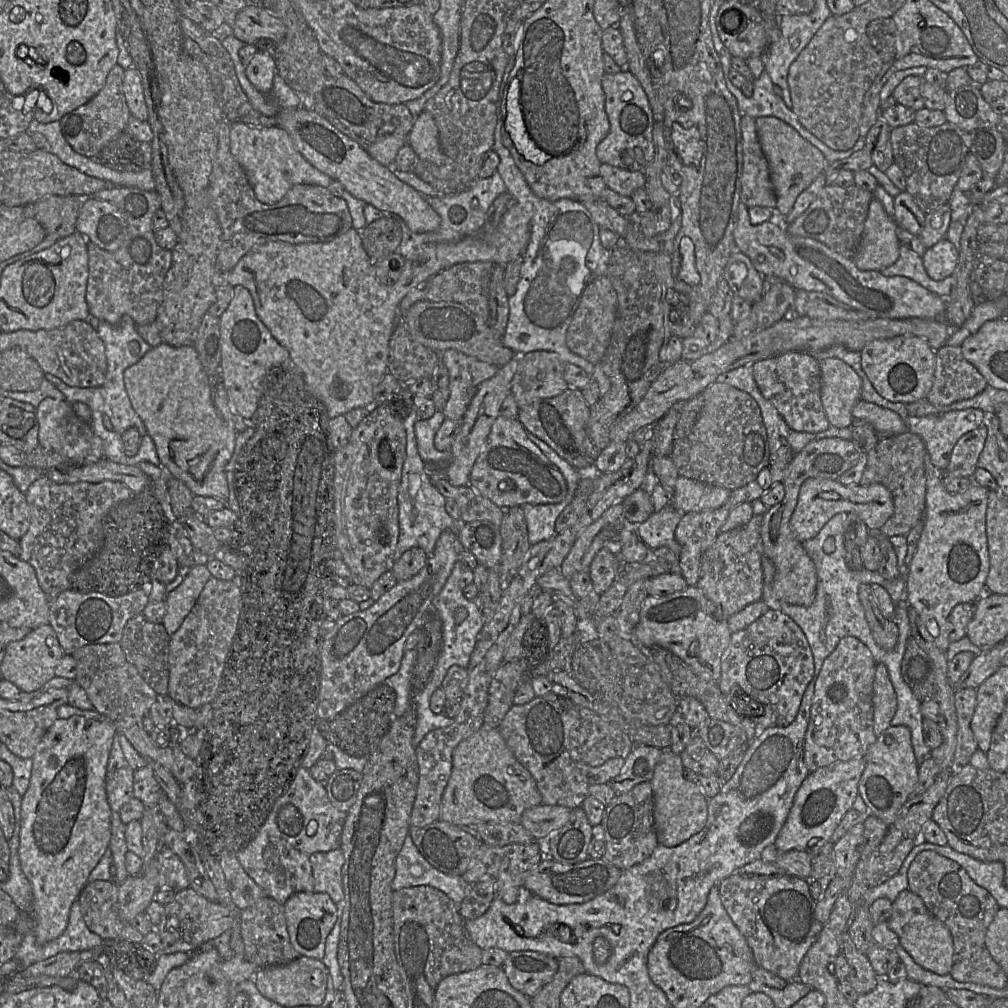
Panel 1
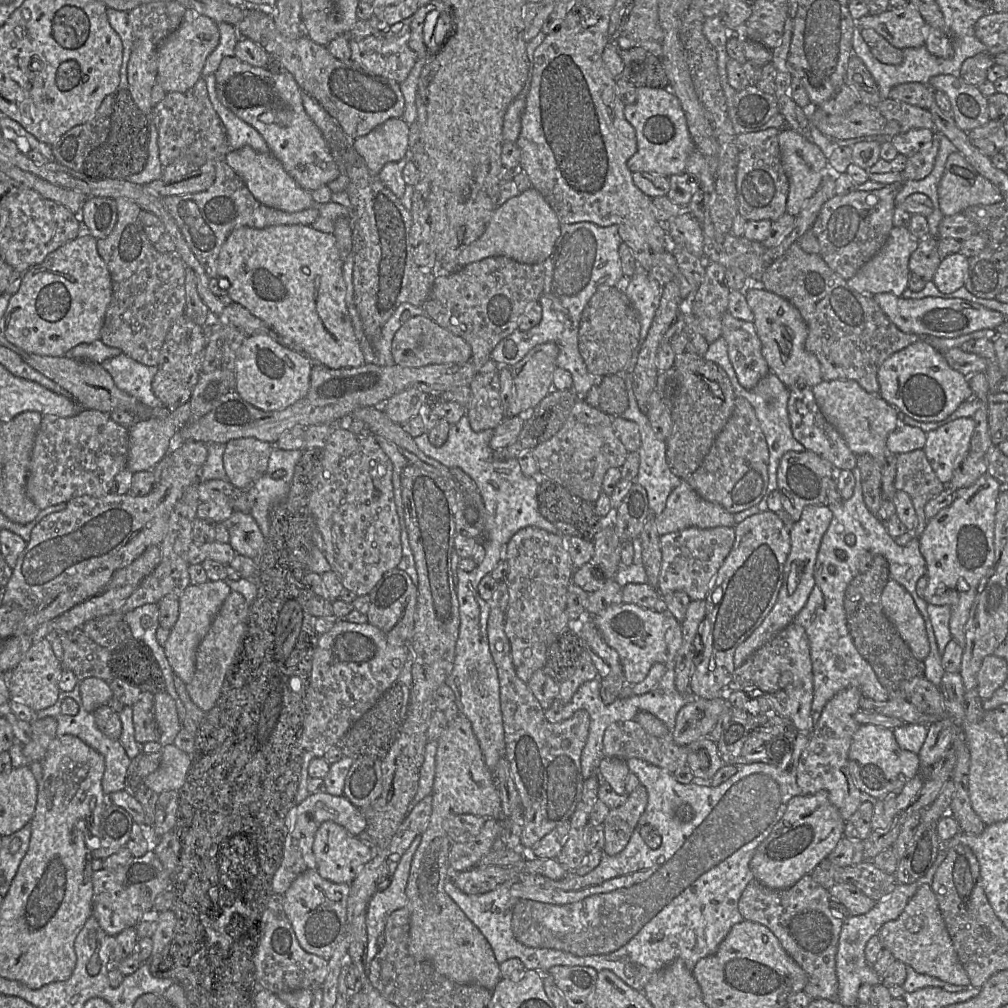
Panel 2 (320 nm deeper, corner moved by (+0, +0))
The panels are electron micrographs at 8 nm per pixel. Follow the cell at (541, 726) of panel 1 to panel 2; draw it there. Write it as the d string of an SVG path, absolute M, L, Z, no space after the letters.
M498 607L491 608L487 636L499 680L505 757L522 806L520 844L521 849L529 851L555 827L570 820L581 798L584 783L581 754L588 738L590 717L587 711L577 710L567 720L558 723L547 720L545 710L527 683L516 674L505 634L505 612Z

